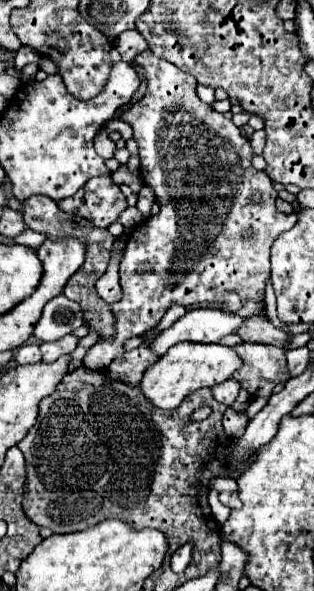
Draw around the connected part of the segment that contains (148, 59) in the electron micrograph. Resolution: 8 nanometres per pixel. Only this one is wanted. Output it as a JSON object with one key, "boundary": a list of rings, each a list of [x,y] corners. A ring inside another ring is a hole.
{"boundary":[[[149,49],[137,55],[135,63],[145,69],[147,93],[141,101],[131,105],[131,109],[123,111],[121,119],[133,127],[133,139],[139,145],[141,157],[141,179],[155,191],[161,211],[159,215],[149,217],[141,225],[137,225],[127,239],[125,253],[119,263],[119,283],[123,297],[121,301],[111,305],[111,311],[115,315],[115,335],[97,341],[83,359],[83,365],[87,369],[97,371],[107,369],[113,359],[125,353],[125,341],[143,335],[147,329],[153,329],[173,303],[185,307],[201,301],[221,303],[221,295],[231,289],[241,295],[241,301],[259,297],[257,293],[265,291],[265,281],[271,271],[269,249],[275,237],[291,229],[297,221],[295,213],[285,215],[277,211],[277,191],[273,189],[273,181],[263,171],[257,171],[251,165],[253,149],[249,145],[249,139],[241,135],[239,127],[235,127],[231,119],[223,117],[197,97],[197,79],[191,73],[181,71],[169,61],[163,61]],[[253,189],[261,189],[263,205],[251,205]],[[245,229],[255,229],[255,235],[245,239]]]}

